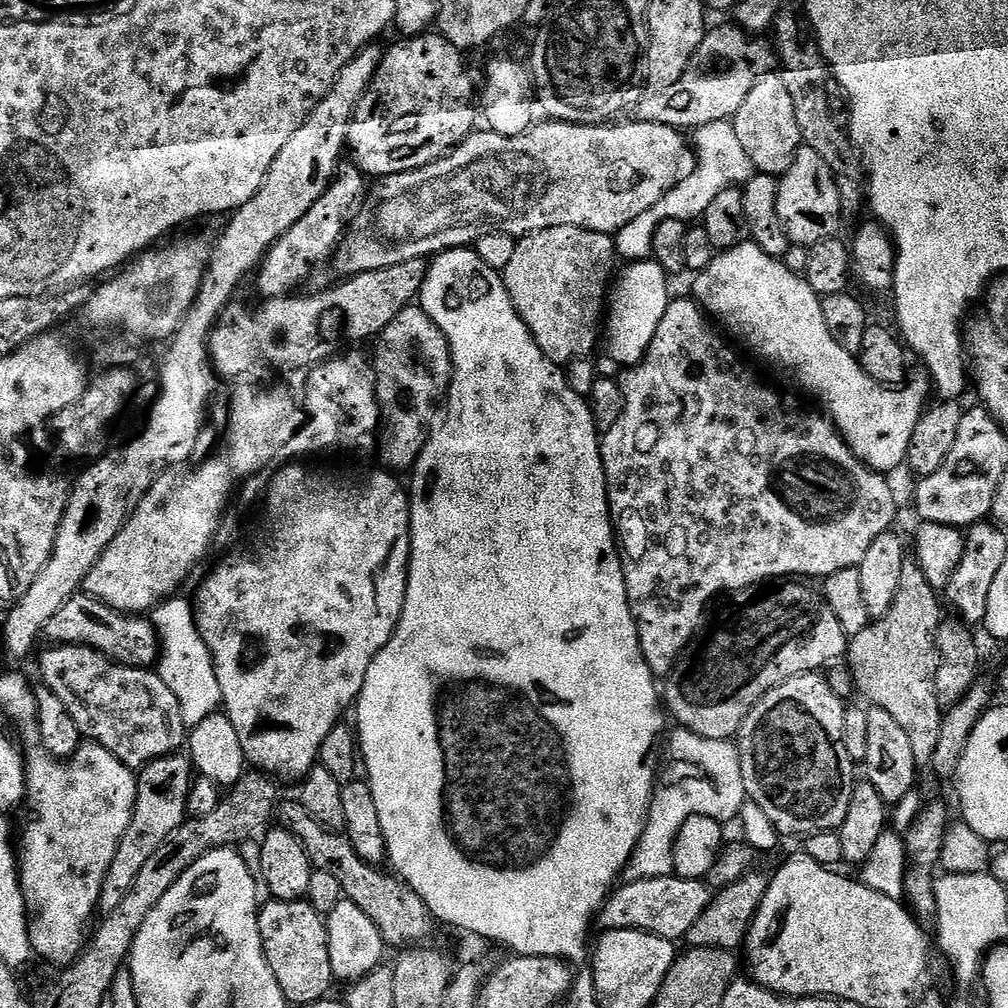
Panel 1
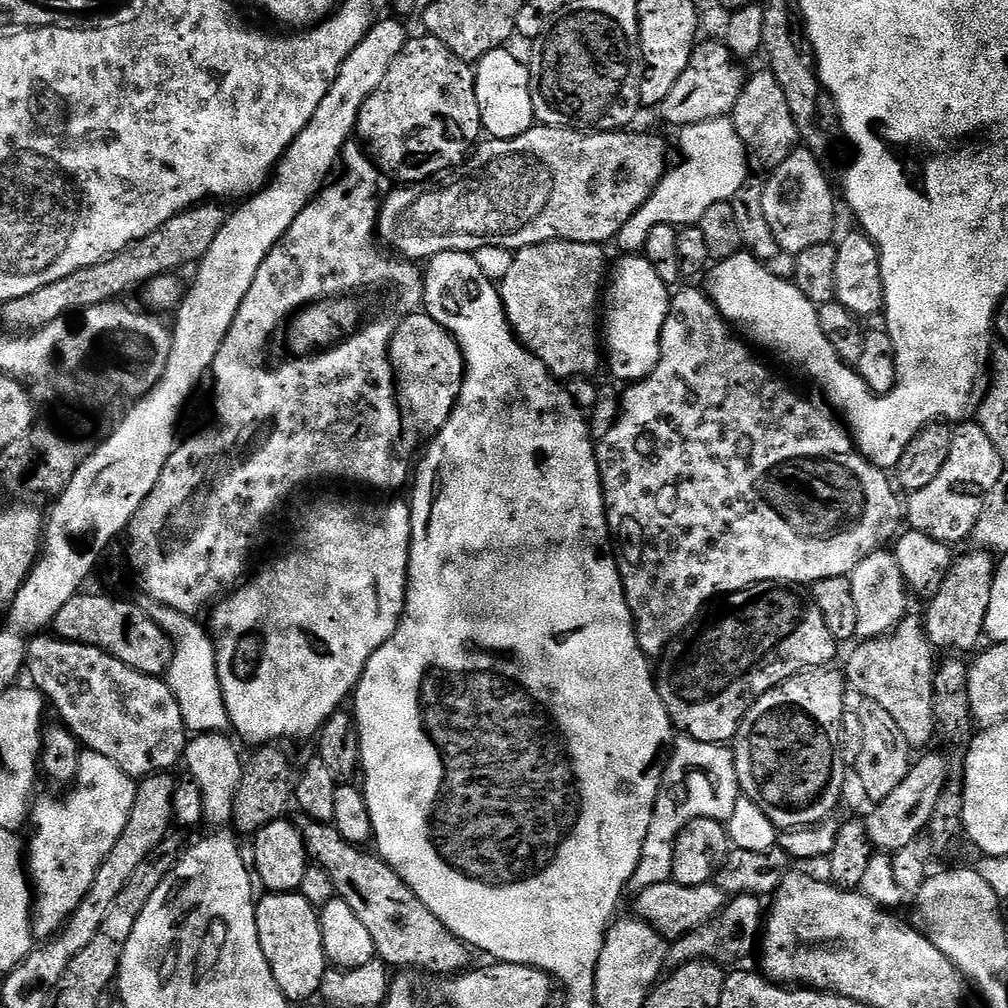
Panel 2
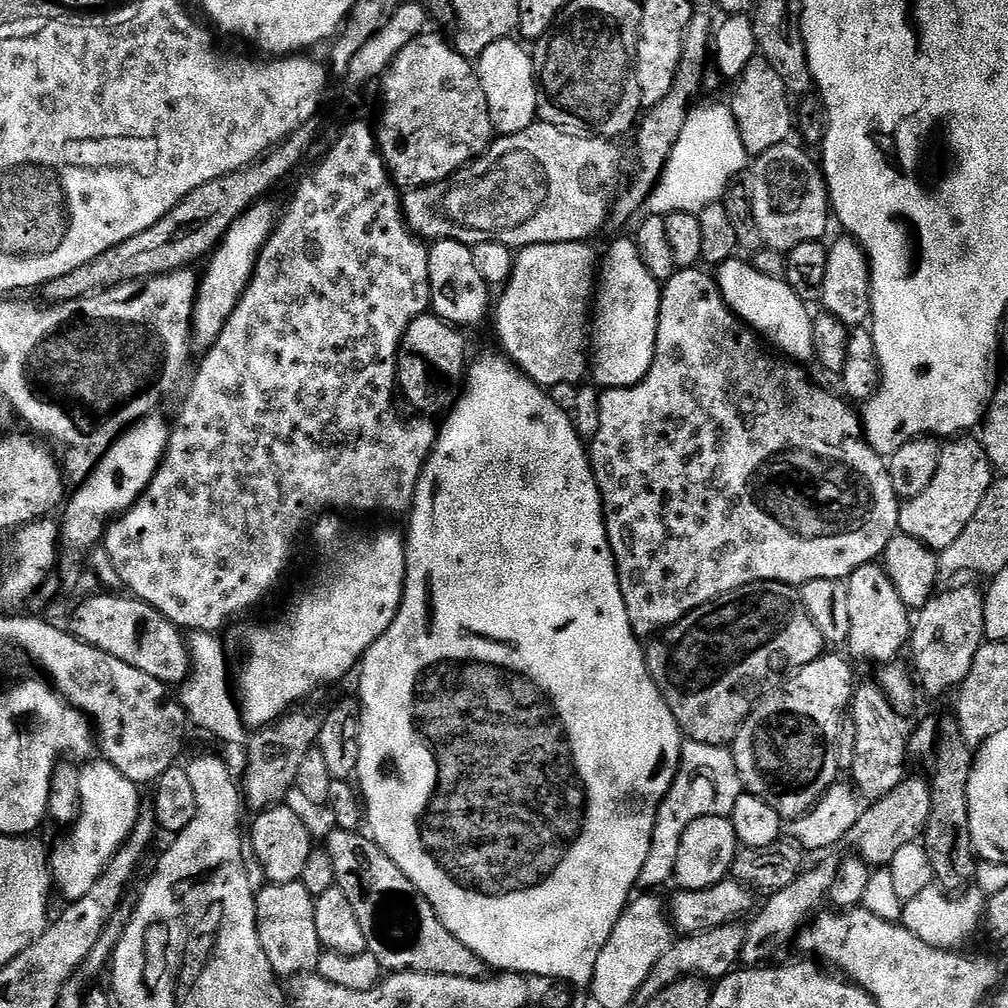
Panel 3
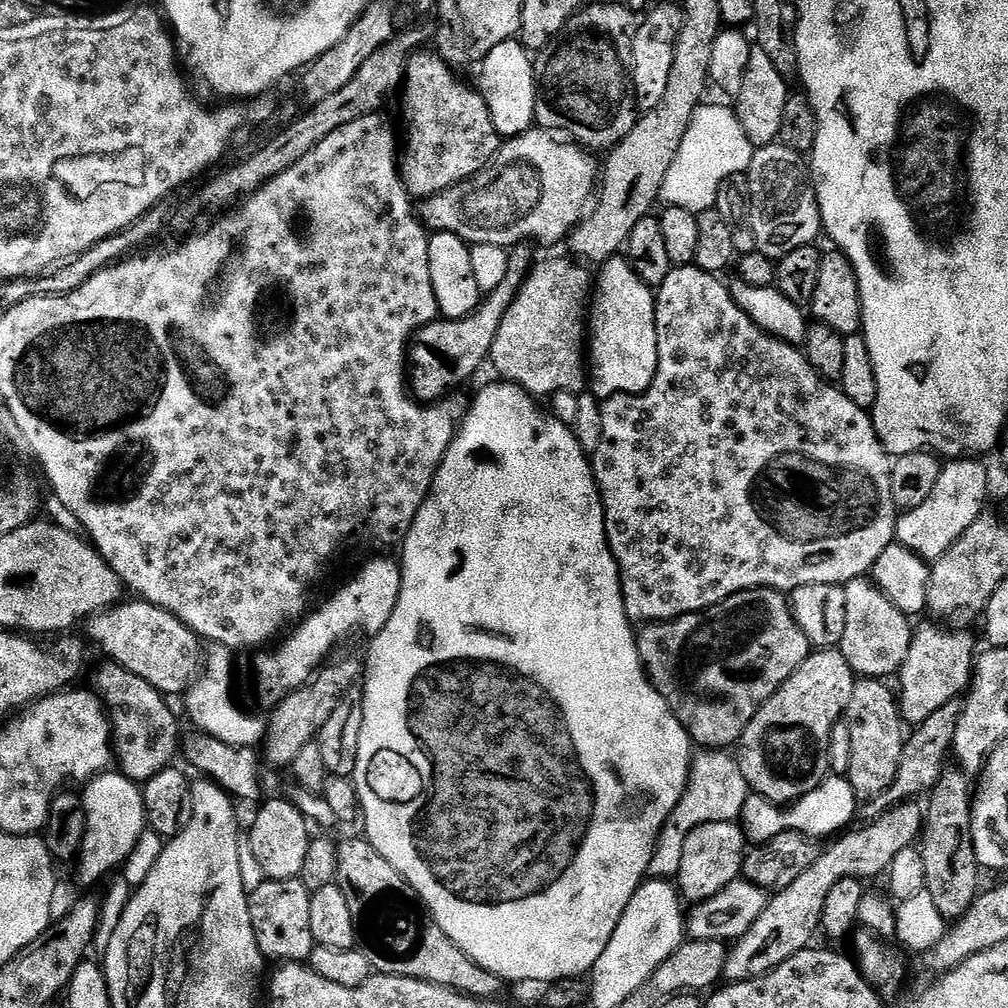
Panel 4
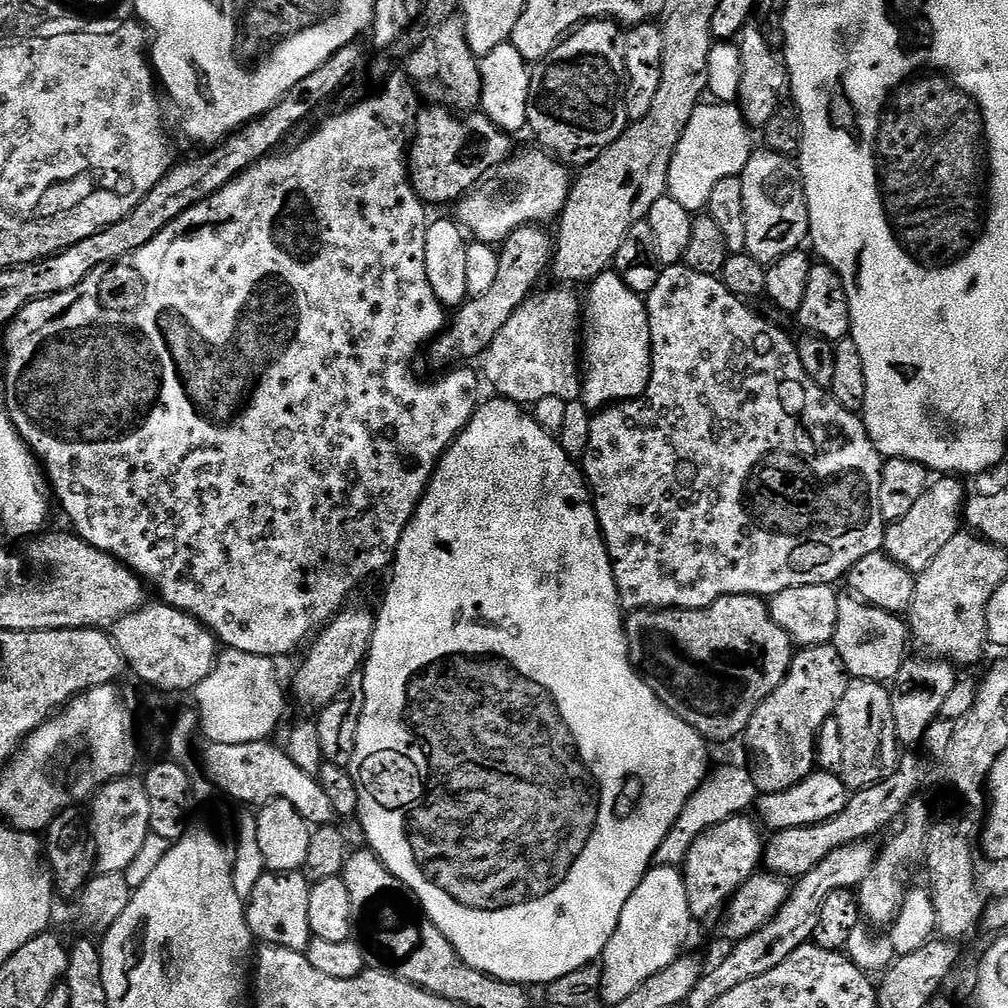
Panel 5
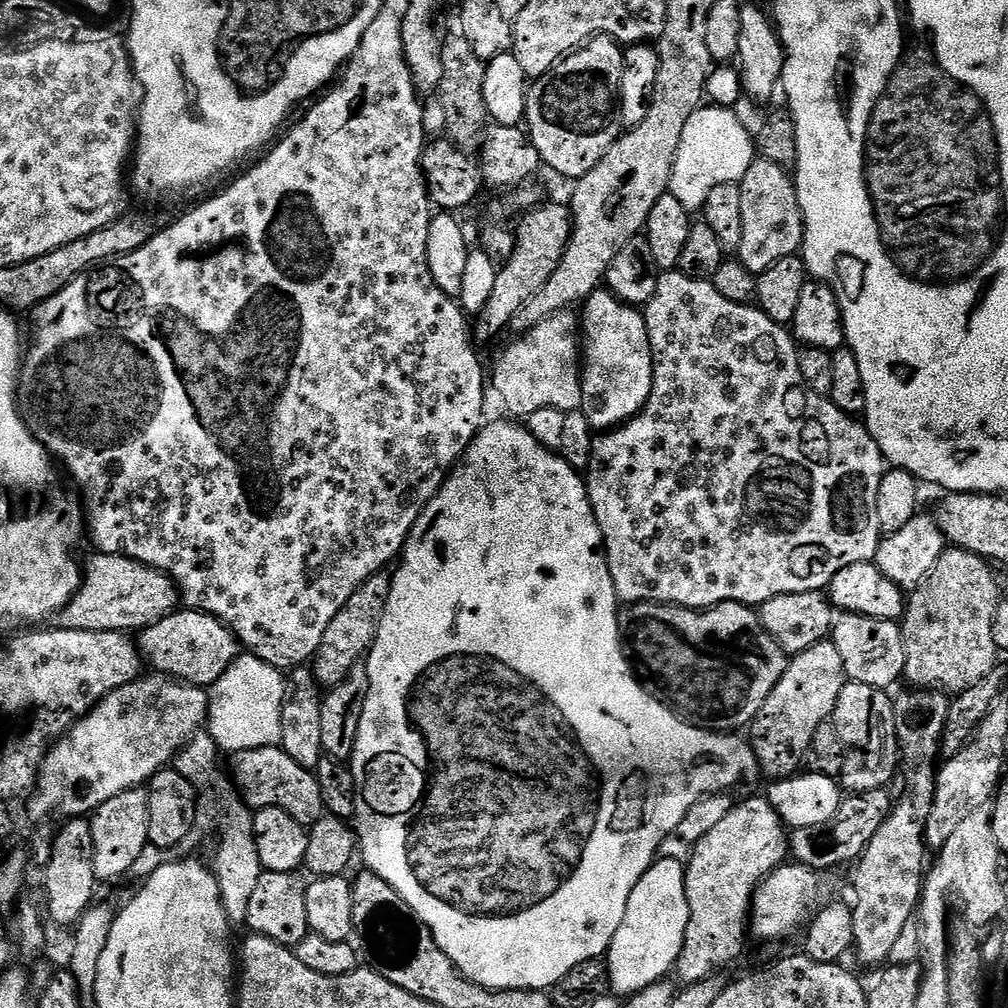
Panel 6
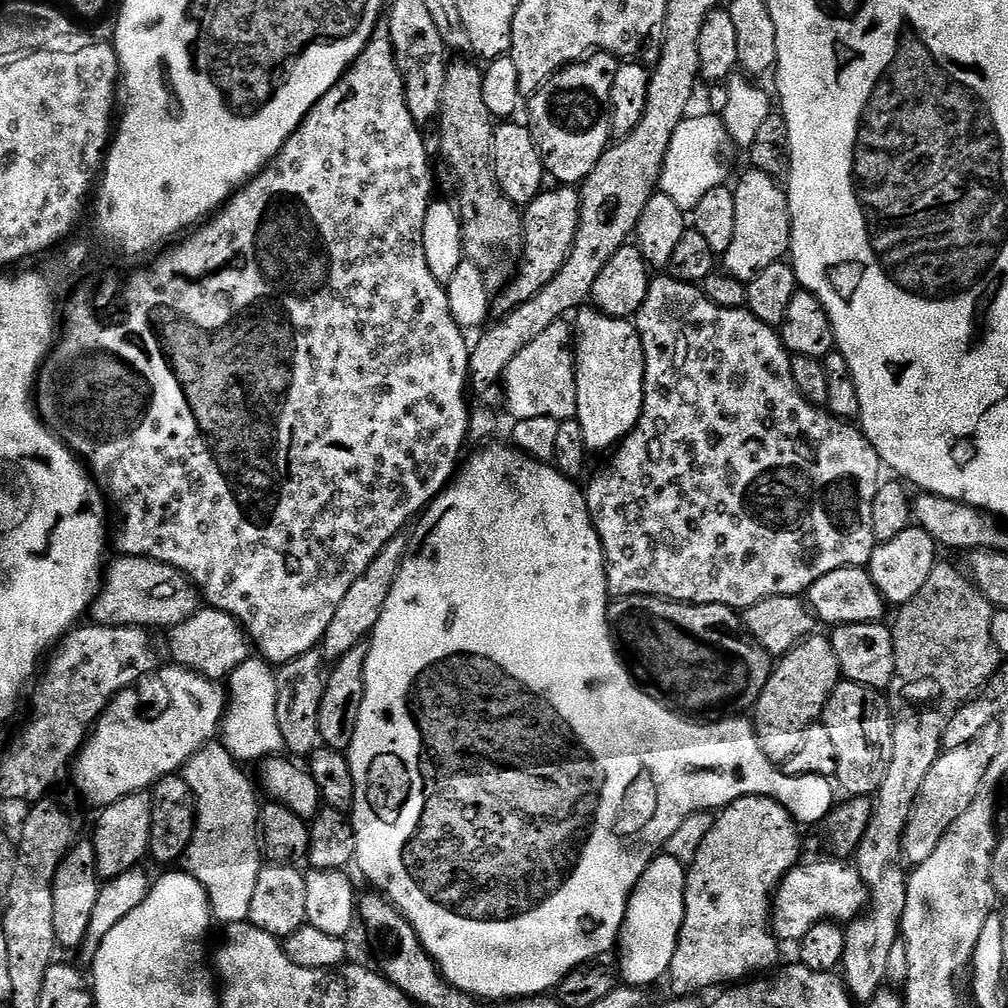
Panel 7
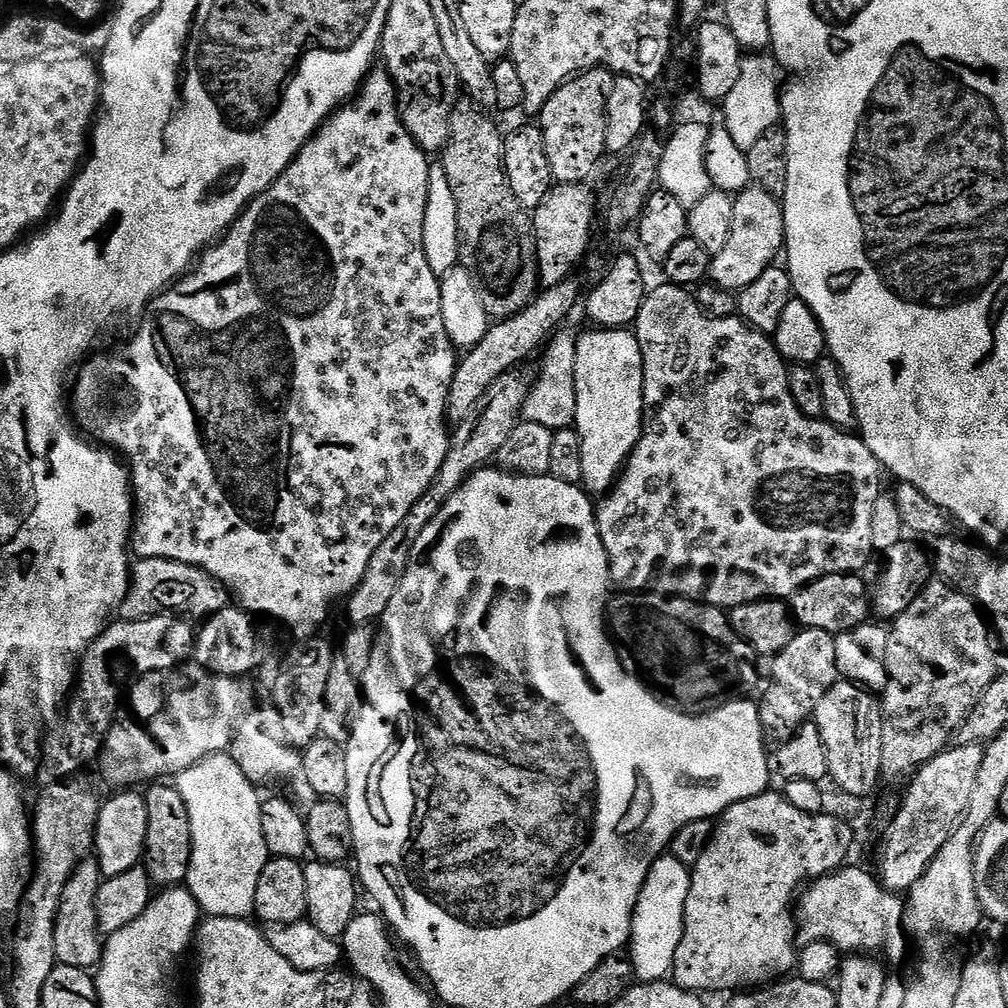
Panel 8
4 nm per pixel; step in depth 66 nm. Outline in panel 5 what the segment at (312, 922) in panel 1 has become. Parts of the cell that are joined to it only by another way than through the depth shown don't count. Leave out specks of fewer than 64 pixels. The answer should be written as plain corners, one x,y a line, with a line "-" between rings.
265,871
246,899
248,925
253,937
261,945
272,945
286,950
304,952
314,938
310,930
310,890
312,884
303,871

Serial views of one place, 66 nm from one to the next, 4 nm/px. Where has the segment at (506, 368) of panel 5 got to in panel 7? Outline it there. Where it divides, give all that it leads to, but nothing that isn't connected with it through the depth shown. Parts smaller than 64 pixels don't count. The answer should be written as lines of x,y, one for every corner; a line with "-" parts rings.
563,319
554,322
554,326
546,326
546,330
542,330
542,334
538,334
538,338
510,362
504,372
503,388
513,421
552,418
563,422
573,419
578,410
573,325

